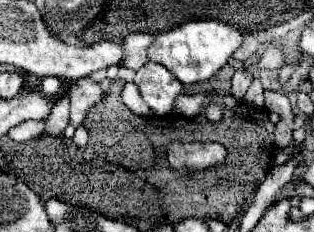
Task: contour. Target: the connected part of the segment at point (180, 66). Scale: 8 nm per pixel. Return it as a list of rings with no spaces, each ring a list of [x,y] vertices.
[[[195,20],[159,34],[149,46],[147,56],[151,62],[163,64],[179,82],[193,84],[209,80],[219,68],[223,68],[233,52],[241,46],[241,42],[241,32],[229,24],[223,24],[219,20]]]

